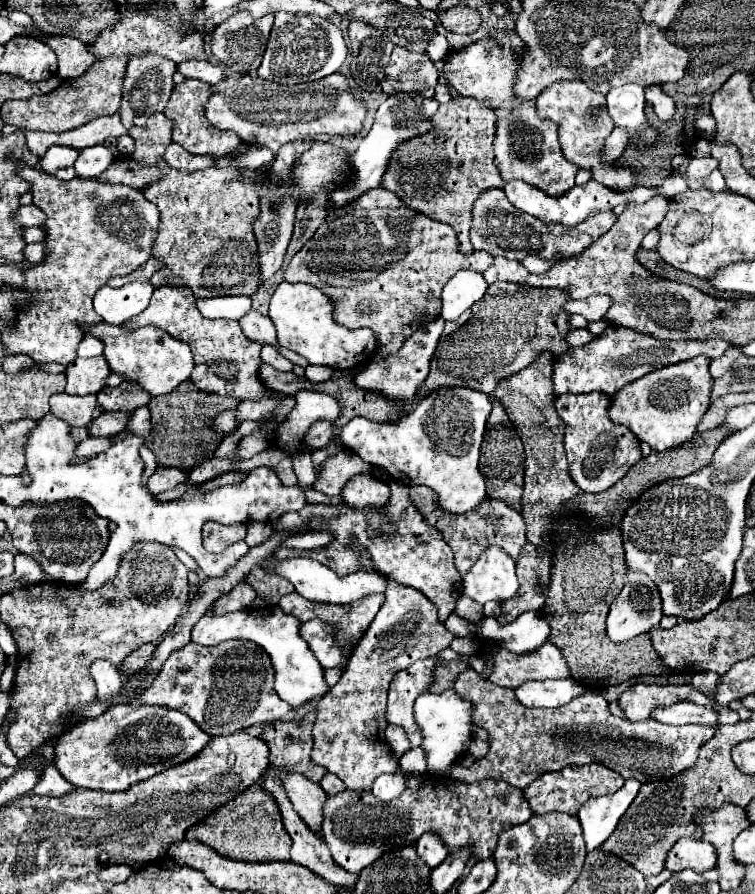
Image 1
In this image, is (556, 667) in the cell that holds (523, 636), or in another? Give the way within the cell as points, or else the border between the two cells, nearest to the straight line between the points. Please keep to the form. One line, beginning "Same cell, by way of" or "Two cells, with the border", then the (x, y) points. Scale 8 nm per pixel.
Two cells, with the border (497, 647), (523, 654), (524, 652), (536, 652), (545, 641), (549, 640)

